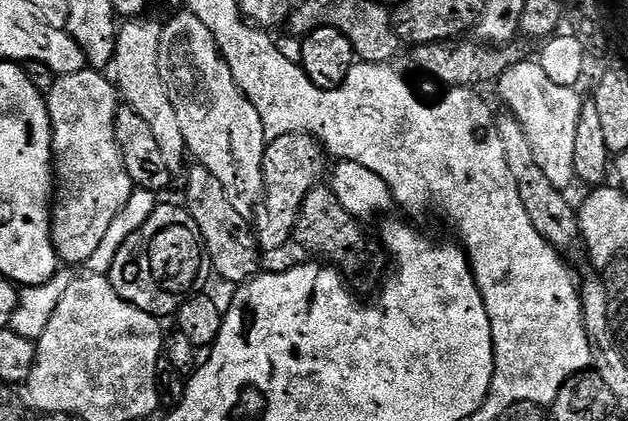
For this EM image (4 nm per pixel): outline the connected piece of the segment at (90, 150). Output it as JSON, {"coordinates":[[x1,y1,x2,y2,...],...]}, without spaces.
{"coordinates":[[84,70,77,74,69,74,68,76,60,76,55,81,53,90,46,93,47,113,51,119,51,154,53,157,53,207,51,210,51,241,55,247,55,253,59,256,60,261,64,265,79,264,86,265,89,258,93,258,93,254,97,251,97,246,101,246,101,241,105,239,105,234,109,231,109,226,113,226,113,218,117,218,117,214,121,214,121,210,125,210,125,202,129,202,133,191,133,185,129,174,125,170,125,162,123,155,119,149,117,142,117,130,115,129,115,115,121,107,121,97,112,81,107,80,102,71]]}

